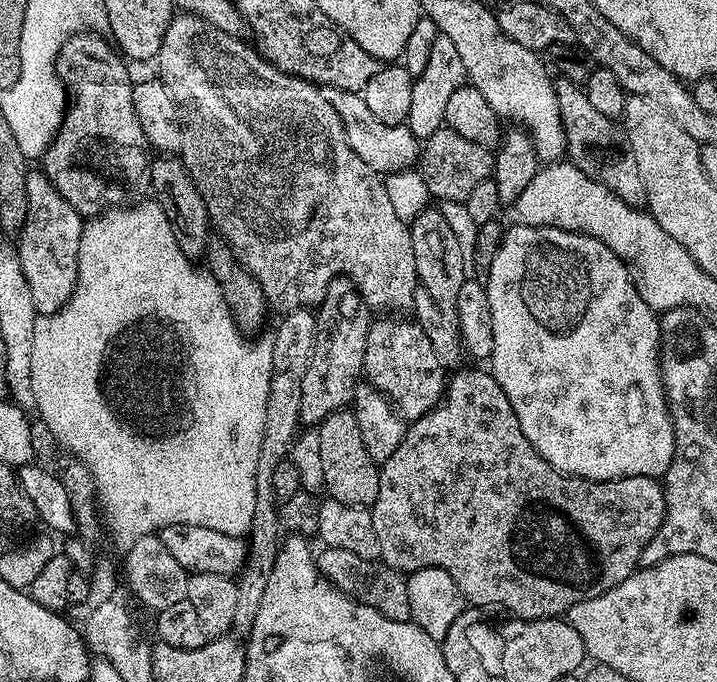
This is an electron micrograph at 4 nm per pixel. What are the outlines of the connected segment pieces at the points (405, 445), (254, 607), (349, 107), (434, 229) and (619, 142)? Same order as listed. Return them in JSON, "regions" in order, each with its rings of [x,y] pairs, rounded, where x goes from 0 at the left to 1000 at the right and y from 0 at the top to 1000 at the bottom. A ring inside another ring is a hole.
{"regions":[[[[643,538],[640,543],[632,544],[629,550],[623,553],[619,579],[614,591],[609,592],[607,598],[598,601],[593,610],[584,610],[583,614],[573,617],[573,620],[565,626],[561,648],[555,648],[555,660],[550,660],[550,666],[544,666],[544,672],[538,672],[536,679],[529,682],[530,705],[527,707],[527,730],[516,740],[516,749],[519,754],[519,764],[522,765],[522,783],[527,783],[530,821],[538,830],[548,833],[550,837],[562,839],[565,842],[582,839],[586,833],[615,833],[616,836],[622,836],[622,842],[628,842],[628,848],[633,848],[633,853],[639,853],[639,865],[644,865],[649,881],[658,889],[699,886],[699,889],[709,896],[709,900],[728,909],[768,909],[771,906],[785,905],[806,883],[821,880],[823,877],[834,877],[845,865],[851,865],[856,859],[873,853],[873,848],[879,848],[881,840],[893,833],[895,806],[907,795],[907,789],[912,789],[912,783],[918,783],[918,777],[926,764],[926,749],[929,748],[926,711],[912,698],[880,698],[879,701],[868,701],[866,704],[819,704],[810,698],[791,698],[787,692],[781,692],[773,683],[767,683],[767,677],[762,677],[762,672],[756,672],[750,666],[750,660],[745,660],[745,654],[736,647],[734,636],[728,636],[728,630],[722,625],[722,607],[717,607],[717,595],[711,595],[711,584],[706,584],[700,566],[695,566],[695,560],[686,551],[685,544],[675,541],[674,545],[674,543],[669,541],[674,538],[658,538],[664,540]]],[[[409,452],[389,465],[391,477],[385,481],[385,493],[378,494],[379,501],[379,547],[377,548],[377,578],[371,584],[371,625],[365,636],[365,654],[360,660],[360,689],[357,691],[357,729],[354,730],[354,760],[349,776],[349,796],[346,815],[340,820],[340,831],[328,846],[332,859],[326,912],[324,927],[331,934],[344,934],[354,918],[354,906],[360,906],[360,887],[365,884],[365,871],[371,871],[371,853],[377,848],[377,836],[385,828],[385,811],[393,792],[393,773],[388,749],[388,735],[382,718],[382,689],[388,677],[393,677],[403,667],[407,650],[413,645],[413,632],[421,628],[418,603],[421,601],[421,554],[427,554],[427,537],[432,537],[432,519],[438,513],[441,494],[441,460],[430,452]]],[[[463,132],[456,136],[456,142],[466,155],[466,161],[471,161],[471,173],[477,176],[477,185],[483,194],[483,208],[488,208],[488,220],[494,220],[494,226],[499,226],[499,232],[505,232],[505,238],[510,238],[510,243],[516,243],[523,252],[540,255],[568,251],[584,236],[589,214],[579,196],[570,191],[568,180],[555,185],[538,185],[538,179],[527,179],[527,173],[522,173],[522,167],[516,167],[516,161],[510,161],[510,150],[501,135]]],[[[598,302],[572,324],[572,361],[577,361],[577,396],[584,421],[605,437],[605,449],[611,449],[616,460],[635,465],[639,425],[644,425],[650,408],[650,384],[644,378],[644,361],[639,361],[639,349],[633,349],[633,337],[628,337],[622,320],[616,320],[612,304]]],[[[775,117],[778,161],[784,167],[784,191],[789,196],[789,229],[796,240],[812,255],[833,264],[845,273],[868,296],[886,305],[901,301],[901,273],[895,273],[895,255],[890,249],[890,236],[884,233],[884,220],[879,220],[876,199],[861,177],[845,173],[845,167],[823,151],[813,128],[794,117]]]]}

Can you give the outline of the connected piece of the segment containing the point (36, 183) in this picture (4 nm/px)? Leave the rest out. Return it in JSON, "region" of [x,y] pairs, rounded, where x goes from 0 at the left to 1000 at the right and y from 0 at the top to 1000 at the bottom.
{"region":[[[40,251],[36,261],[36,326],[25,342],[25,368],[54,462],[81,456],[100,435],[109,408],[109,361],[117,330],[112,312],[86,290],[86,284],[81,284],[60,251]]]}

